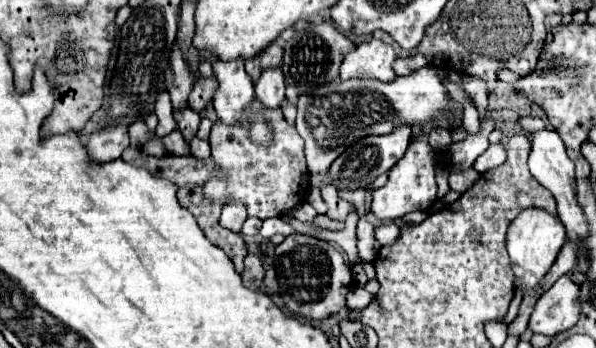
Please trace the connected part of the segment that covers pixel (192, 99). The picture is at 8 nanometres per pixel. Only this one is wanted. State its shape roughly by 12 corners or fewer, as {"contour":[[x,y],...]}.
{"contour":[[197,78],[189,108],[203,112],[217,92],[217,80]]}

